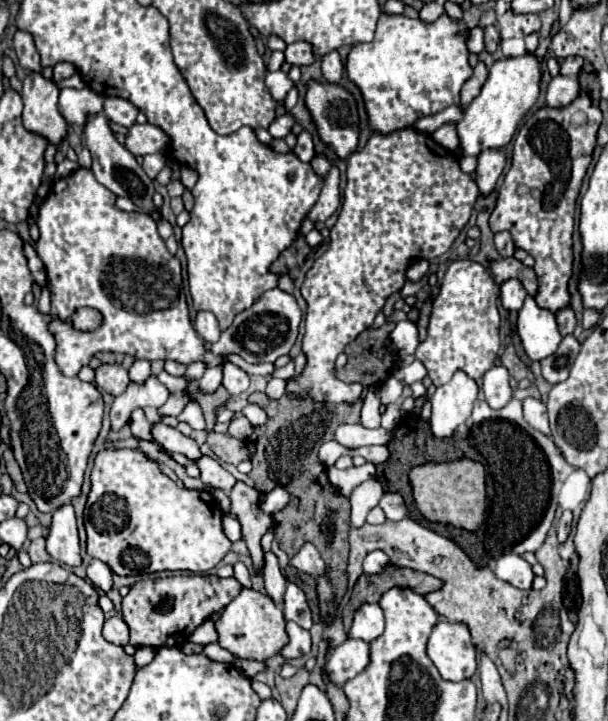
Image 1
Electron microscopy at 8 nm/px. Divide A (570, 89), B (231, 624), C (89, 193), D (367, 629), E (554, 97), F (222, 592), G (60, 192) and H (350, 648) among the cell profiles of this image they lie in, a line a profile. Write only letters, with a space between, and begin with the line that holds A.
A E
B
C G
D
F
H

